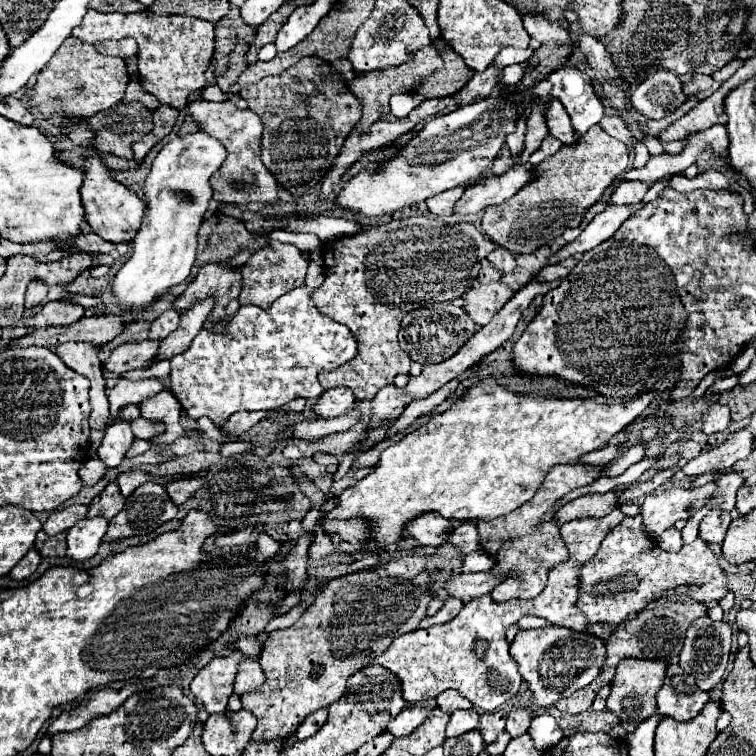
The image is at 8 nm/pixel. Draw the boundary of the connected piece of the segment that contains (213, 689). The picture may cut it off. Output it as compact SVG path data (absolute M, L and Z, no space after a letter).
M235 649L229 657L217 657L205 665L191 681L191 695L203 703L205 711L211 715L223 715L227 711L227 699L233 693L233 681L237 675L239 663L247 659L257 659Z

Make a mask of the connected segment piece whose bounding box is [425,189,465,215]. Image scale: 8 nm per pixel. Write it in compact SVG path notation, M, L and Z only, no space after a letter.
M449 189L449 191L443 191L431 199L427 199L427 207L431 209L431 213L435 215L451 215L451 209L455 205L455 201L463 195L465 189Z

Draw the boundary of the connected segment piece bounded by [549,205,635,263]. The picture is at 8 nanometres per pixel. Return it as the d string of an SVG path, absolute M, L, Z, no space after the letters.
M607 205L607 209L599 215L593 217L593 221L581 231L581 235L567 243L559 253L555 253L551 257L549 263L557 263L557 261L563 261L567 259L569 255L577 255L577 253L585 253L593 247L597 247L599 243L603 243L605 239L609 239L617 227L627 219L631 217L635 211L633 205Z

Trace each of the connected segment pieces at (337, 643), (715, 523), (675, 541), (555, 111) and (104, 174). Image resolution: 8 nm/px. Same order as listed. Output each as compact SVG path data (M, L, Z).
M349 573L329 581L323 593L293 627L269 633L269 641L265 643L259 657L261 669L265 673L265 685L257 691L241 695L243 709L251 711L257 717L257 729L253 731L251 741L261 743L285 739L297 731L309 713L325 709L337 701L343 695L345 683L353 673L367 667L369 661L381 655L395 637L417 629L419 621L427 615L429 601L431 595L427 593L427 587L413 587L411 581L399 577L381 577L377 573Z
M711 509L699 525L699 537L707 543L721 543L729 523L731 523L731 513L729 511Z
M675 527L665 529L665 531L657 537L657 545L659 545L663 551L677 551L677 549L681 549L681 545L683 545L683 541L681 541L681 531L675 529Z
M553 99L547 109L547 127L549 127L549 133L553 137L557 137L561 143L575 143L577 141L577 137L573 133L571 117L567 115L565 107L557 99Z
M87 155L85 165L85 179L81 185L81 199L87 211L89 227L103 239L111 243L129 243L137 235L143 215L145 215L145 201L141 201L135 193L131 193L125 185L117 183L109 175L109 167L99 159L99 155Z

